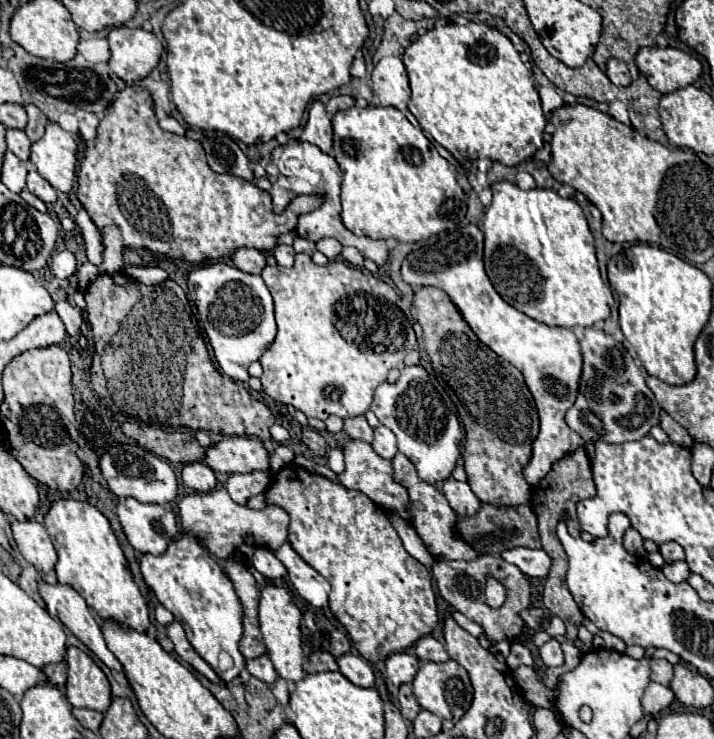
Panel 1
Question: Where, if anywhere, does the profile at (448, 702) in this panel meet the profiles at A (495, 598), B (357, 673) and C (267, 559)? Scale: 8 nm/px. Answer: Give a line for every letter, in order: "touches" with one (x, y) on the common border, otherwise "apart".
A: apart
B: apart
C: apart

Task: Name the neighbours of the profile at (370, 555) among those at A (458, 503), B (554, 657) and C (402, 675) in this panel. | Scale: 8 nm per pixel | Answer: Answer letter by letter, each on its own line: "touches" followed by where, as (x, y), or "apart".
A: apart
B: apart
C: touches (394, 653)

